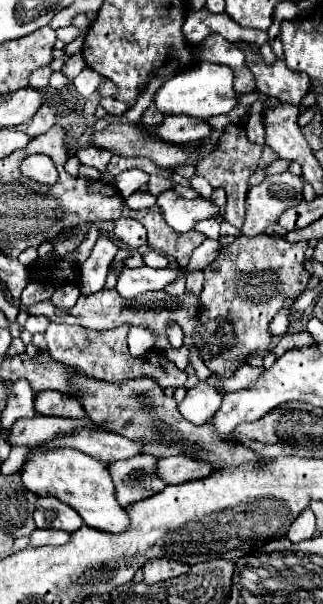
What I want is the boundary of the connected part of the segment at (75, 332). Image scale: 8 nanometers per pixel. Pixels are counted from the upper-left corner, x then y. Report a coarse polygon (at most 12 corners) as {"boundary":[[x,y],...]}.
{"boundary":[[51,323],[51,359],[93,379],[149,377],[185,383],[159,349],[133,357],[129,327],[89,339],[79,325]]}

